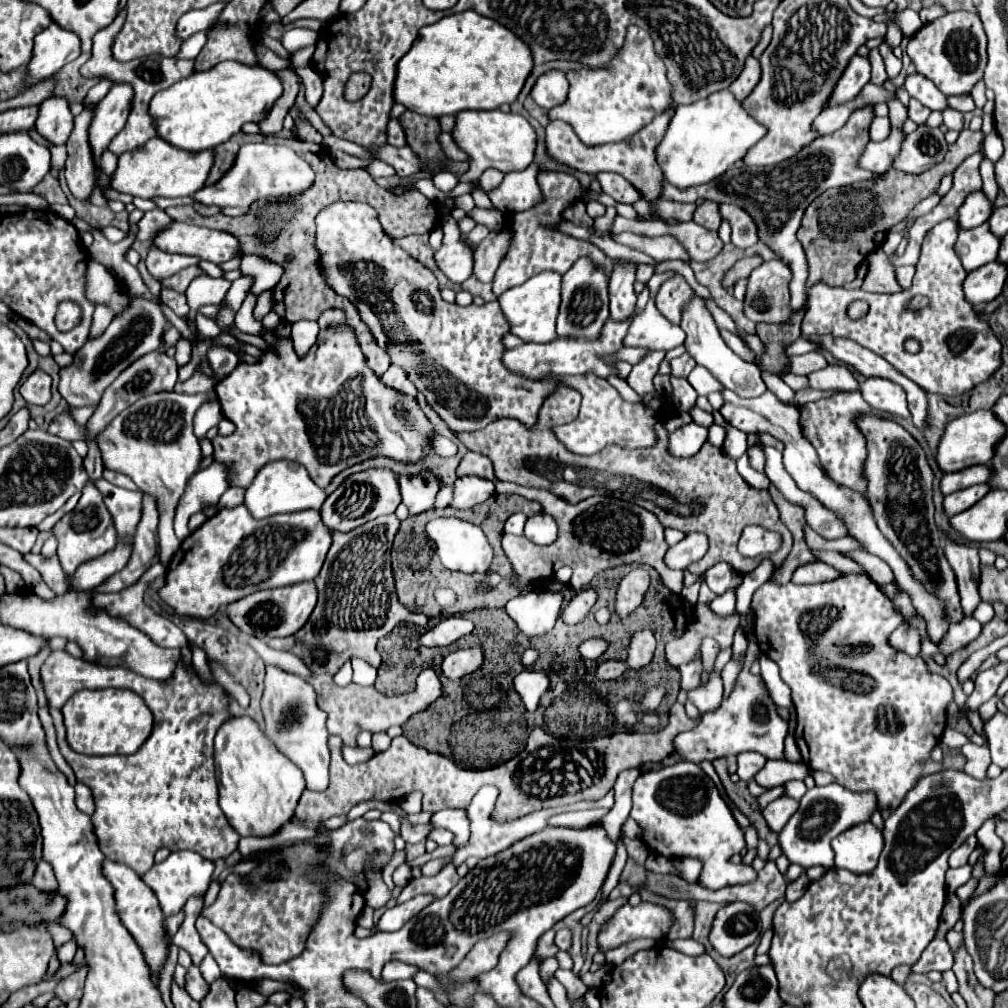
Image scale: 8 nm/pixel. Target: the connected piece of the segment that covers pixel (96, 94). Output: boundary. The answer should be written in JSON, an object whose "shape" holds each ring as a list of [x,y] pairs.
{"shape":[[[100,80],[94,88],[90,88],[90,92],[86,94],[86,98],[84,98],[84,106],[94,106],[94,104],[98,104],[106,94],[108,94],[108,90],[110,90],[110,86],[112,86],[112,82],[108,82],[108,80]]]}

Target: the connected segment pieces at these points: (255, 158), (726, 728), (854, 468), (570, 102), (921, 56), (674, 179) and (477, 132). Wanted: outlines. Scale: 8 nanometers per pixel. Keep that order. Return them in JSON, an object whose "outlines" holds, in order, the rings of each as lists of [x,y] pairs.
{"outlines":[[[[264,142],[246,144],[240,148],[234,166],[214,186],[204,186],[202,190],[198,190],[192,196],[192,200],[204,206],[218,206],[218,208],[236,206],[248,210],[248,206],[260,198],[298,196],[308,186],[312,186],[312,182],[314,182],[312,168],[300,156],[296,156],[288,146],[274,146]]],[[[748,668],[738,676],[738,682],[734,684],[732,694],[722,700],[722,706],[718,712],[704,714],[698,728],[690,732],[682,732],[676,738],[676,752],[680,752],[690,762],[704,762],[704,760],[716,760],[722,756],[740,754],[746,750],[754,750],[764,754],[768,760],[786,760],[784,754],[784,738],[788,734],[786,722],[776,714],[770,696],[764,692],[760,678],[752,676]]],[[[840,392],[830,400],[818,400],[802,406],[802,432],[812,442],[820,456],[820,464],[826,474],[840,486],[848,486],[860,494],[866,492],[866,480],[862,478],[864,460],[866,460],[866,442],[864,434],[856,428],[854,416],[860,412],[868,412],[870,406],[864,402],[858,392]]],[[[630,26],[626,42],[612,60],[610,68],[580,68],[568,72],[566,78],[570,82],[568,100],[562,106],[552,108],[548,112],[548,120],[568,122],[586,146],[622,142],[672,106],[672,86],[666,78],[664,62],[654,52],[648,32],[638,26]]],[[[950,12],[930,24],[924,24],[908,42],[906,54],[910,56],[916,72],[932,80],[946,96],[970,94],[982,80],[986,68],[986,34],[984,26],[974,12]]],[[[726,88],[676,110],[668,132],[656,150],[658,164],[664,170],[664,178],[678,188],[704,184],[722,176],[734,162],[742,160],[748,148],[764,138],[766,132],[768,130],[764,130],[764,126],[760,126],[760,122],[756,122],[744,110],[742,102]]],[[[500,110],[492,112],[460,112],[456,114],[456,124],[452,128],[452,138],[460,150],[464,150],[470,158],[470,167],[459,177],[459,182],[478,180],[486,168],[496,168],[500,172],[524,170],[530,166],[536,150],[536,134],[526,118],[518,114],[504,114]]]]}

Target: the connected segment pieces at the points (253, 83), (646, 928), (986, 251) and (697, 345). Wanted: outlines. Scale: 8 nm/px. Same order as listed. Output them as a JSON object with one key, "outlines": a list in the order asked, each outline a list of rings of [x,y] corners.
{"outlines":[[[[220,62],[208,72],[194,72],[172,84],[168,90],[158,92],[150,102],[150,114],[158,122],[158,136],[166,142],[184,150],[206,150],[228,142],[228,138],[238,134],[246,122],[262,122],[268,116],[268,110],[272,110],[272,106],[280,98],[282,90],[284,88],[276,72],[264,68],[262,64],[248,66],[240,62]]],[[[638,904],[638,906],[622,906],[614,918],[602,928],[598,942],[602,952],[608,952],[616,946],[622,946],[636,938],[654,938],[664,940],[672,926],[672,914],[666,908],[654,904]]],[[[988,224],[970,230],[960,230],[956,242],[956,254],[960,256],[966,272],[984,266],[984,262],[994,262],[998,256],[998,248],[1000,248],[1000,238],[990,232]]],[[[692,296],[692,300],[688,302],[688,306],[684,306],[684,316],[680,322],[680,328],[686,332],[686,342],[684,346],[688,348],[688,354],[704,368],[708,368],[728,390],[736,392],[738,396],[760,396],[766,390],[766,384],[760,378],[760,370],[756,368],[756,364],[748,364],[744,360],[740,360],[722,340],[720,330],[710,314],[710,310],[706,308],[704,300],[700,296]]]]}

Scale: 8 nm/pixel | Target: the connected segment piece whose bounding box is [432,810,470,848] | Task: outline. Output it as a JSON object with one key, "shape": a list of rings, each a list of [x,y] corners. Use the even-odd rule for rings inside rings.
{"shape":[[[442,810],[442,812],[436,812],[432,816],[432,822],[434,822],[436,828],[442,826],[442,828],[451,831],[454,834],[452,842],[460,842],[460,848],[466,846],[470,830],[468,830],[468,820],[466,820],[464,810]]]}

